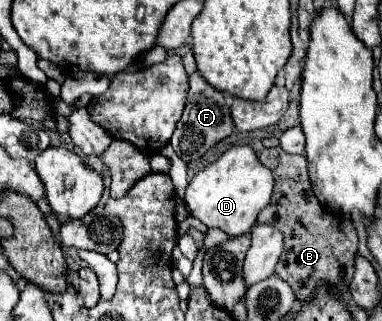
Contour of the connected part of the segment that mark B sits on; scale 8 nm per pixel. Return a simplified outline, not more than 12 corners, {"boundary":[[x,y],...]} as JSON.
{"boundary":[[281,147],[257,223],[285,235],[275,273],[303,303],[319,279],[347,295],[357,231],[325,215],[307,159]]}

